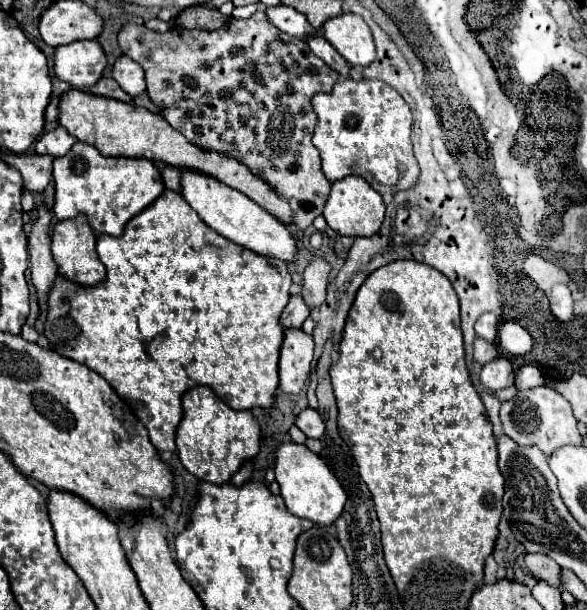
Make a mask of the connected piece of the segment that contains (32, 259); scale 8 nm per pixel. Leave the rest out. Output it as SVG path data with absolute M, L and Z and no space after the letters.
M41 203L37 207L37 221L29 233L29 265L31 265L31 273L33 273L33 285L37 287L37 295L39 295L39 307L41 307L41 315L37 319L35 329L41 335L41 327L45 321L45 291L49 291L49 287L53 285L55 277L57 277L57 269L53 265L53 257L49 253L49 223L51 223L51 213L45 207L45 203Z

